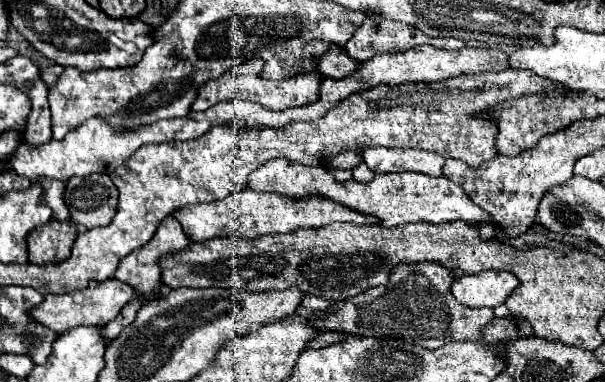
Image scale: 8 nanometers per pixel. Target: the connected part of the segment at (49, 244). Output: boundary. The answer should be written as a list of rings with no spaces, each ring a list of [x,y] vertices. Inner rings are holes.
[[[50,220],[34,228],[26,236],[28,244],[28,262],[32,264],[52,264],[62,262],[70,256],[70,248],[78,236],[76,224]]]

